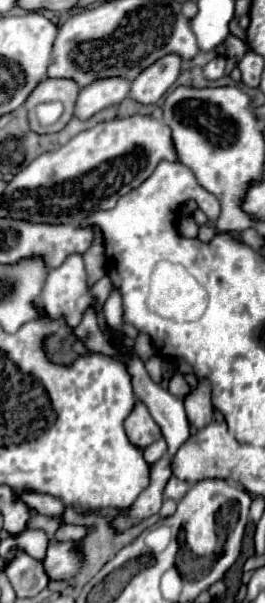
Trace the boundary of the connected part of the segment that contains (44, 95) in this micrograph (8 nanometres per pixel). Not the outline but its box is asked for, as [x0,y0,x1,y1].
[25,78,79,134]

